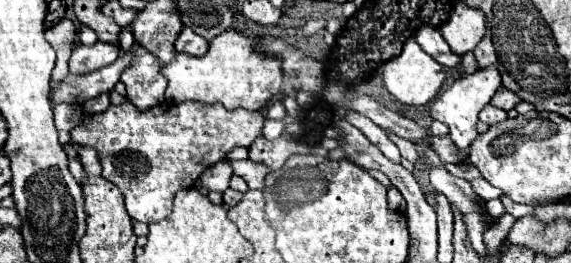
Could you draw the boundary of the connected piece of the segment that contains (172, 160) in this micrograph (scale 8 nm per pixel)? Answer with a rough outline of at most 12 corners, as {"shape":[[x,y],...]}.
{"shape":[[130,100],[70,130],[132,220],[262,136],[262,114]]}

